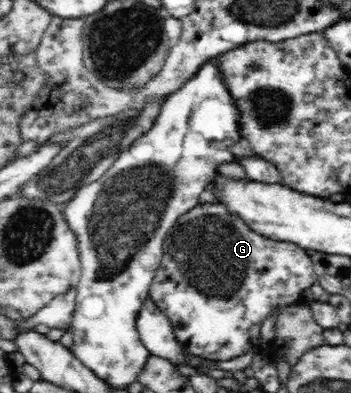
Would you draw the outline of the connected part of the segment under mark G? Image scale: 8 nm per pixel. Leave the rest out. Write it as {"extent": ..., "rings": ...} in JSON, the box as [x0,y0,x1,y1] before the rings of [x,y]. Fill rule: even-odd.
{"extent":[150,202,317,360],"rings":[[[224,202],[218,203],[199,203],[190,208],[185,214],[175,221],[175,224],[167,231],[163,241],[164,254],[158,265],[153,284],[150,285],[150,299],[155,302],[160,311],[169,318],[173,327],[175,339],[185,352],[195,355],[195,357],[206,360],[231,360],[251,350],[260,348],[260,326],[269,318],[273,310],[288,307],[295,302],[301,302],[303,292],[317,281],[315,269],[311,257],[305,253],[305,249],[298,247],[297,244],[289,241],[276,241],[264,234],[257,233],[246,221],[233,213]]]}

